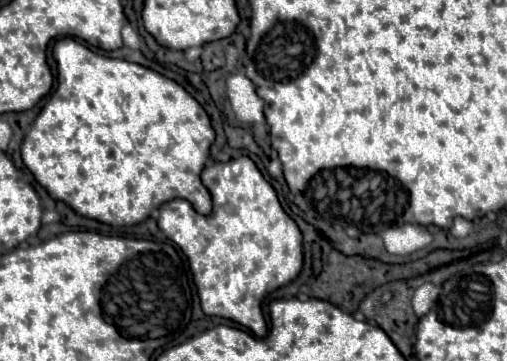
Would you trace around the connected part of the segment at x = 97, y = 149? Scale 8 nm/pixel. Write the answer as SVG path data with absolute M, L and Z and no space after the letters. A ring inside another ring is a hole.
M63 37L57 40L55 47L53 47L53 57L57 61L59 83L57 83L51 99L47 101L47 105L43 107L39 117L35 119L31 131L25 135L23 145L21 145L21 155L23 155L25 165L31 169L35 179L49 191L49 195L59 199L59 201L65 201L79 215L85 215L89 219L97 219L97 221L107 223L107 225L135 225L135 223L141 223L149 217L149 213L153 209L157 209L159 205L163 205L171 199L177 199L177 197L191 201L197 213L209 215L211 209L213 209L213 201L211 201L211 193L201 183L201 171L205 167L205 161L209 159L209 147L215 141L215 131L211 127L211 121L209 121L209 115L205 113L205 109L173 79L167 79L165 75L161 75L153 69L147 69L143 65L137 65L137 63L97 55L89 47L81 45L79 41L75 41L72 37Z

